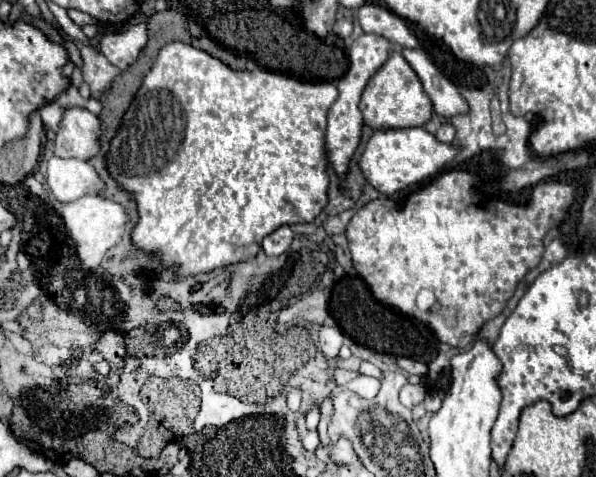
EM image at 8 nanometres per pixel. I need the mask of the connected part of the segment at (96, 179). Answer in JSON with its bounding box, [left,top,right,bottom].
[47,156,105,200]

